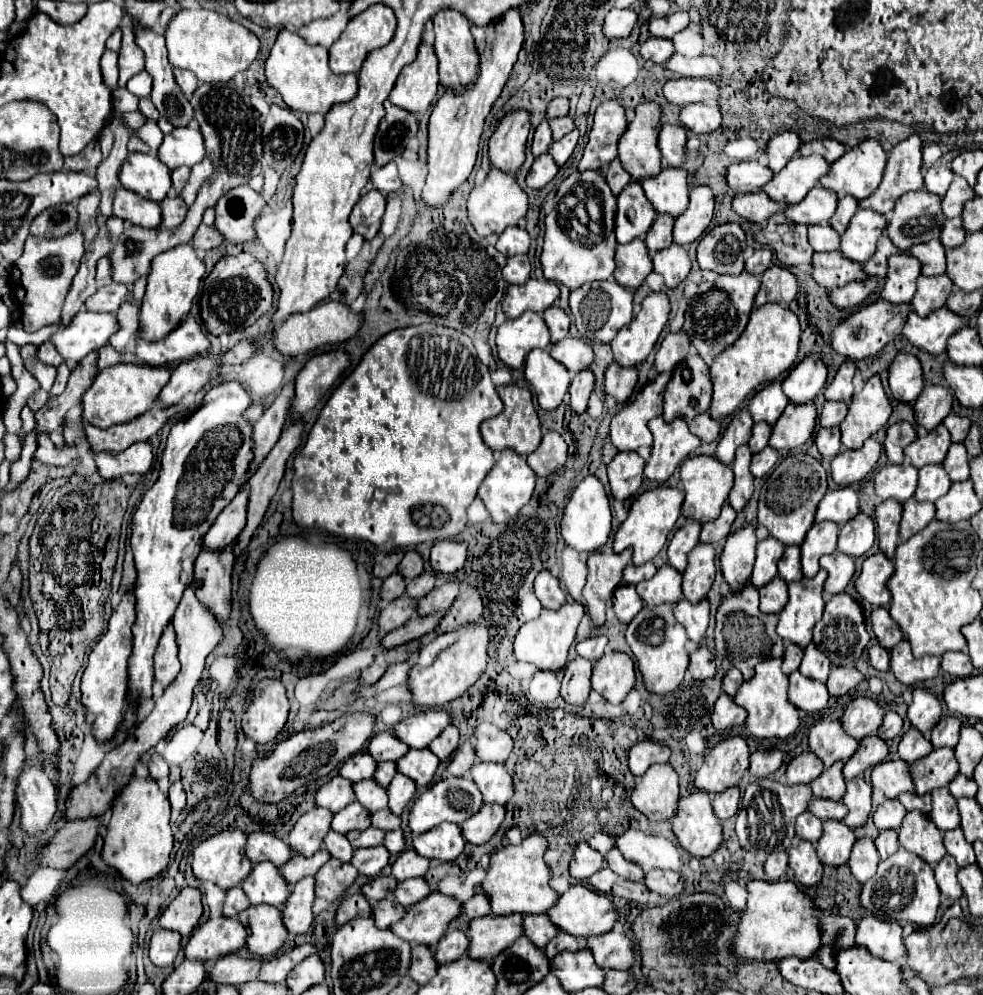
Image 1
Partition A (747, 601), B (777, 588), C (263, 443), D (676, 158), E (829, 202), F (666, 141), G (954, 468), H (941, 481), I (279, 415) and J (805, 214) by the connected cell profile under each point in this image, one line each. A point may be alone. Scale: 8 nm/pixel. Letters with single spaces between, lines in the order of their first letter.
A
B
C I
D F
E J
G
H

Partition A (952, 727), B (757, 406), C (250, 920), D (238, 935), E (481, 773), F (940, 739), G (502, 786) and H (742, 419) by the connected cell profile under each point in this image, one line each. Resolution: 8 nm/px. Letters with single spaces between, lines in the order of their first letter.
A F
B
C
D
E G
H

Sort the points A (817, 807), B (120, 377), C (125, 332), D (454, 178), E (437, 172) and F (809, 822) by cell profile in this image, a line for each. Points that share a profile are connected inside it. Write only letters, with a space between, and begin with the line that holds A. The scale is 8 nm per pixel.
A
B
C
D E
F

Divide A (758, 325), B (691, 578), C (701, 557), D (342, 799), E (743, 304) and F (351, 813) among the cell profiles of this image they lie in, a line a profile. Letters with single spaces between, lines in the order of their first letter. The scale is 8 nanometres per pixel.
A
B C
D
E
F

